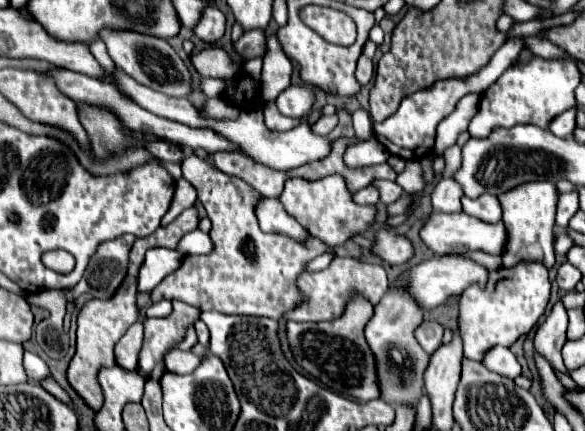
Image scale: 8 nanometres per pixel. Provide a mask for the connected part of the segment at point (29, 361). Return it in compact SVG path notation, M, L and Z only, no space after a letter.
M25 352L23 354L23 366L25 366L27 374L29 374L29 382L35 382L37 384L41 378L51 376L47 364L37 354L33 354L33 352Z

